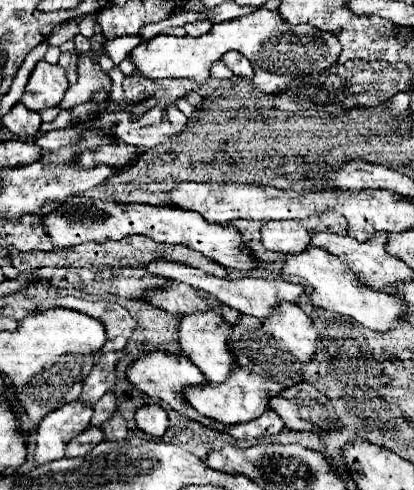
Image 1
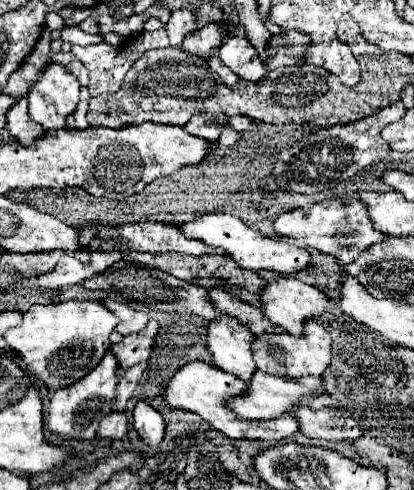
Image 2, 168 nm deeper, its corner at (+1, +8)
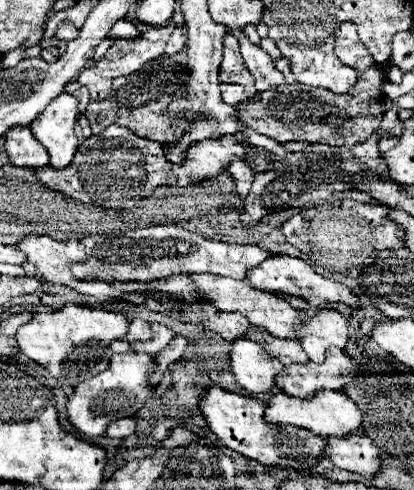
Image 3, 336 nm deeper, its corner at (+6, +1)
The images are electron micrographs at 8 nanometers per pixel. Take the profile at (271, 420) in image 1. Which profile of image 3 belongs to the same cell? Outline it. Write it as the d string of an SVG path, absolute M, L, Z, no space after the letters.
M213 385L209 389L203 391L203 395L199 395L199 411L203 415L203 419L207 421L207 427L233 451L255 459L263 465L281 465L281 467L293 467L293 469L309 469L311 465L317 463L321 451L323 451L323 439L319 439L319 435L315 435L311 431L301 429L299 437L293 437L293 447L289 447L289 437L277 437L271 433L279 431L279 425L271 425L265 423L263 411L265 411L265 401L261 399L253 399L253 397L245 397L233 391L225 391L219 385Z

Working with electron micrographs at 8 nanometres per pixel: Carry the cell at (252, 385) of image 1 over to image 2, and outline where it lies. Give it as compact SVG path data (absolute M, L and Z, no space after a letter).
M258 370L248 384L250 384L250 396L240 396L238 400L230 400L230 408L234 408L234 412L246 420L270 420L270 418L278 418L286 412L294 414L302 396L326 394L324 380L314 378L314 376L290 380L290 378L282 378L282 376L270 376L270 374Z

